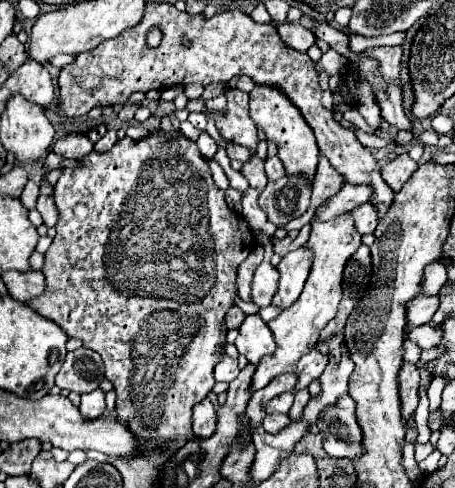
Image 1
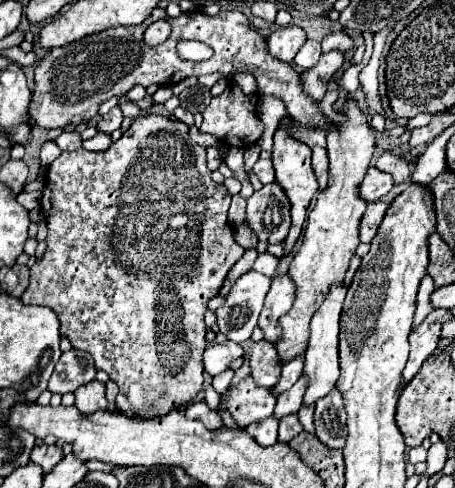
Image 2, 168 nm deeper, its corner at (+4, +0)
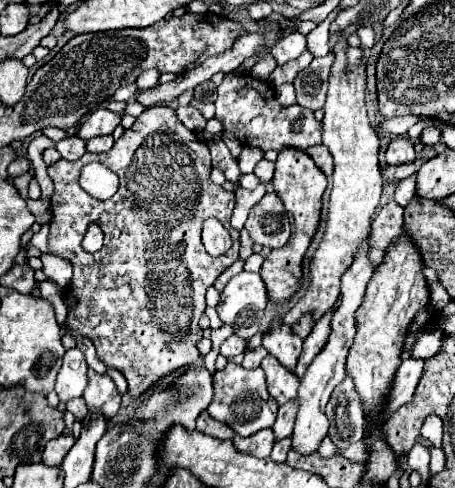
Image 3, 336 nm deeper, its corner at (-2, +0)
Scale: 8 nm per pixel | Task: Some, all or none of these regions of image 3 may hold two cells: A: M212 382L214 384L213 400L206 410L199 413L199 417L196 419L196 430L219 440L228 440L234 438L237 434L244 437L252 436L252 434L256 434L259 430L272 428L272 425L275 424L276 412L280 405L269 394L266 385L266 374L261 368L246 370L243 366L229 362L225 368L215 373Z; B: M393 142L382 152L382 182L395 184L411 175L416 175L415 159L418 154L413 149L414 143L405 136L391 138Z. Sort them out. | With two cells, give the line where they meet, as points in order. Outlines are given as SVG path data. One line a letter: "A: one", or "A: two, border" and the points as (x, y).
A: two, border (206, 408), (212, 417), (223, 421), (235, 435)
B: two, border (412, 163), (398, 165), (385, 165)

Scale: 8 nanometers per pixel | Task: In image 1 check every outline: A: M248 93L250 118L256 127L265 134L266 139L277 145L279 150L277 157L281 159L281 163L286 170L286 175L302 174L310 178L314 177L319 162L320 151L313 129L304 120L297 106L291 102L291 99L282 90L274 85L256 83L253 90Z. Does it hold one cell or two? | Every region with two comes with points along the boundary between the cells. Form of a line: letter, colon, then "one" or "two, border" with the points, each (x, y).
A: one

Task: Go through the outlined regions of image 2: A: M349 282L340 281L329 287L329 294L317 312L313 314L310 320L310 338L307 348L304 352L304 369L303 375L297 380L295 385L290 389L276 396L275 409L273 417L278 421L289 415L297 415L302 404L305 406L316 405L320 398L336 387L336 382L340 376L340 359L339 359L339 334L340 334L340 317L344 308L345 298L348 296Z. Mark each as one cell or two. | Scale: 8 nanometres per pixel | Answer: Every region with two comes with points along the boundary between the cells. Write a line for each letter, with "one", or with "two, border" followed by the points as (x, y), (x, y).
A: two, border (304, 375), (305, 391), (302, 395), (302, 403)

